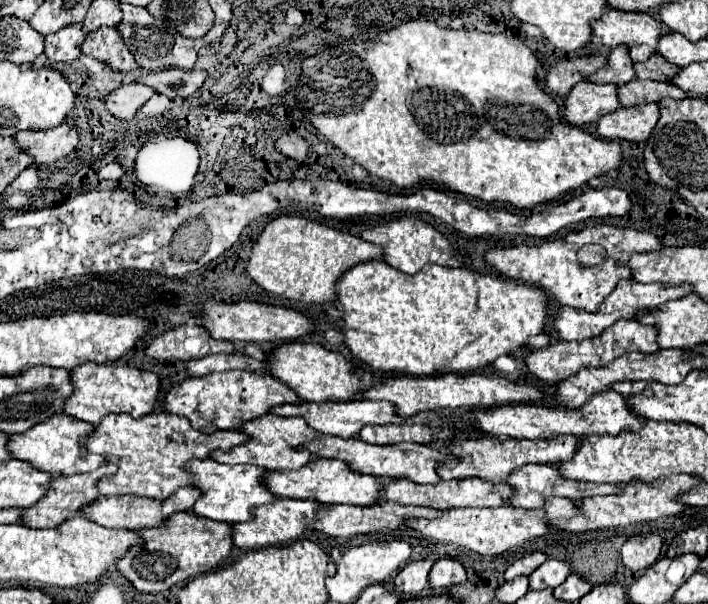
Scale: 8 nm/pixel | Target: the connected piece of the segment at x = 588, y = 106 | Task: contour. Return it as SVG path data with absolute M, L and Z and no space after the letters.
M580 82L564 100L562 118L568 124L584 126L596 122L600 116L610 114L618 108L618 96L614 84L592 84Z

